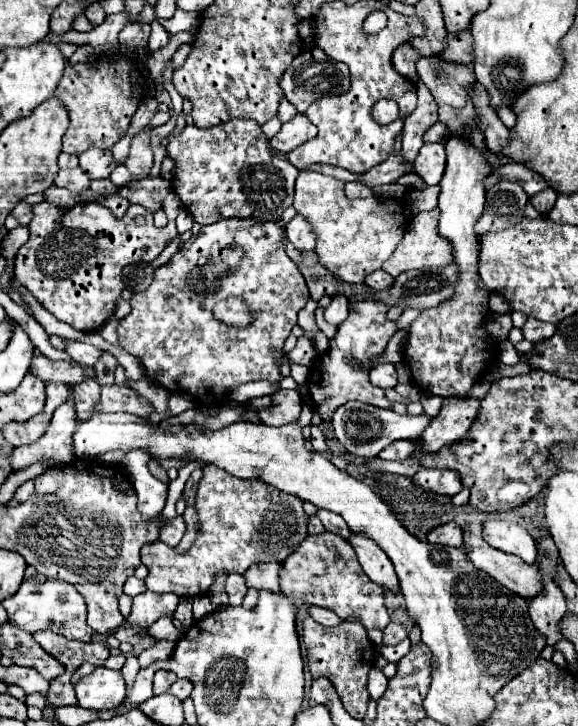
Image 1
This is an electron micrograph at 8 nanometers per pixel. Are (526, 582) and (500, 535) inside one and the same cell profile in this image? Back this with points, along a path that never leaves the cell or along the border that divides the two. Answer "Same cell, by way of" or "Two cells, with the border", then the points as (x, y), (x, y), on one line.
Two cells, with the border (483, 523), (483, 538), (493, 548), (517, 555), (527, 564), (533, 565), (536, 563)

